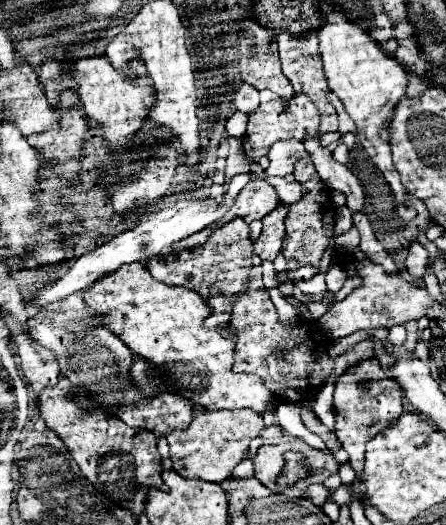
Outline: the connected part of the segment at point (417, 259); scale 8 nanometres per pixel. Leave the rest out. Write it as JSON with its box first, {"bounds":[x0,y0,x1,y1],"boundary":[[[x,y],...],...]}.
{"bounds":[405,243,429,279],"boundary":[[[413,243],[409,247],[405,265],[409,275],[413,275],[415,279],[421,279],[425,275],[425,269],[429,265],[429,255],[421,243]]]}

